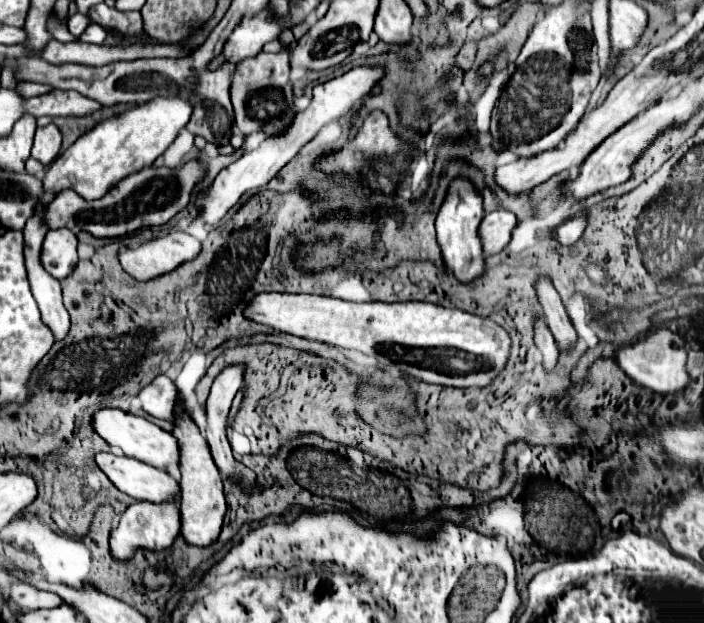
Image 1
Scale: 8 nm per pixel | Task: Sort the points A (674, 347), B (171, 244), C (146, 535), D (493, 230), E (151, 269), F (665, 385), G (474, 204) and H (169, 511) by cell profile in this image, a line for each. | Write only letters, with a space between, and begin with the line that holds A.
A F
B E
C H
D
G

